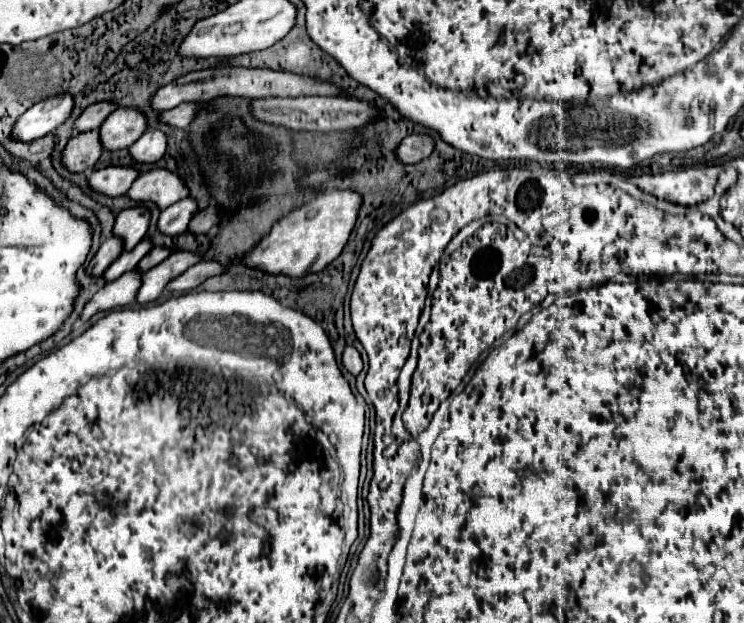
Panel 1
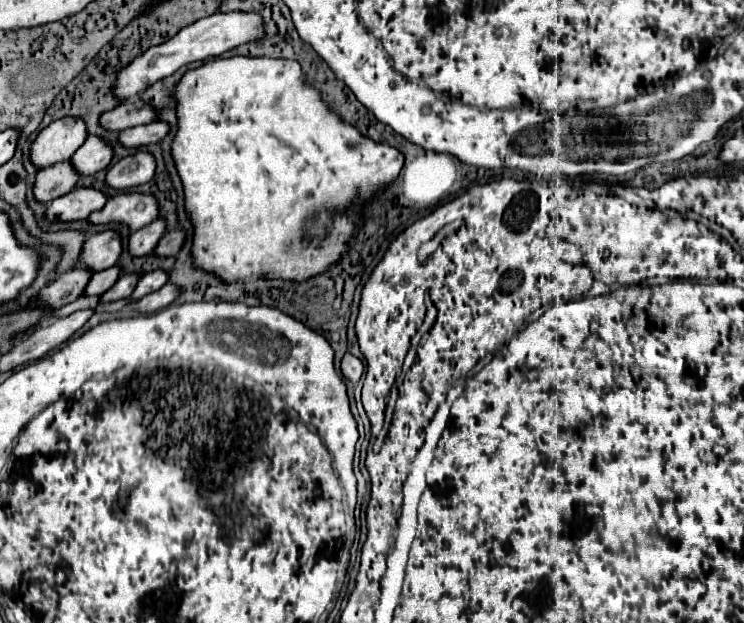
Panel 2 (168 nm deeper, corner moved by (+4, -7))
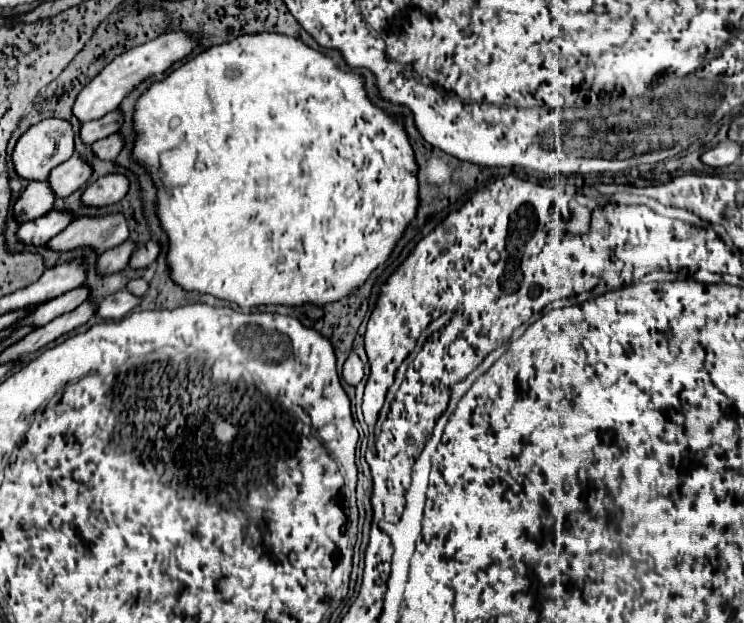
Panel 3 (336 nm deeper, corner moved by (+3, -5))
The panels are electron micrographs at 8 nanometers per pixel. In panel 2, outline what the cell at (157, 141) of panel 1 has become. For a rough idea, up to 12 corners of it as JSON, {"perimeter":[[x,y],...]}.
{"perimeter":[[149,152],[119,160],[105,176],[115,190],[145,184],[155,174]]}

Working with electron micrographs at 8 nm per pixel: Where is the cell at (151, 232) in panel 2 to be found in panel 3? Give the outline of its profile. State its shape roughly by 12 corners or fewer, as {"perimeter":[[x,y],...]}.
{"perimeter":[[126,240],[98,260],[102,274],[124,270],[138,242]]}

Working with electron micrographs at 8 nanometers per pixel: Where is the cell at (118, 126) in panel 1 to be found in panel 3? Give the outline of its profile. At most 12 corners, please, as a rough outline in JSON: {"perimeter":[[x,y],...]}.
{"perimeter":[[74,154],[50,172],[56,196],[70,196],[92,176],[92,166]]}

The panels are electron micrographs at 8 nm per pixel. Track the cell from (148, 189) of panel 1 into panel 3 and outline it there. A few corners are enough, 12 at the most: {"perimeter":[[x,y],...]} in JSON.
{"perimeter":[[122,212],[82,216],[48,246],[100,254],[130,238]]}

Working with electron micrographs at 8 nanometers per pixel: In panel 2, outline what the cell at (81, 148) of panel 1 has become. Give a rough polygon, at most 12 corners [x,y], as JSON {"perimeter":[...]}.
{"perimeter":[[69,160],[35,176],[33,196],[43,204],[73,190],[79,176]]}

